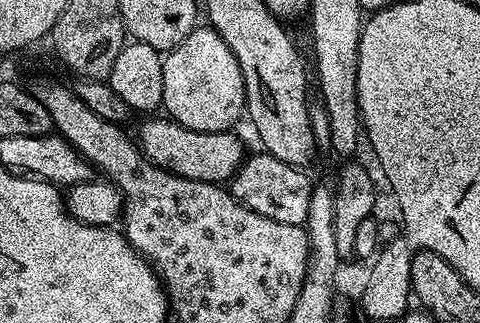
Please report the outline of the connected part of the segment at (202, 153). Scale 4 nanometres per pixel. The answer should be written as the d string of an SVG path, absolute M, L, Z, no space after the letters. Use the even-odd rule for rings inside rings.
M158 117L147 118L150 120L139 129L136 142L141 147L143 155L157 167L183 175L192 181L226 185L242 166L242 143L234 136L233 130L204 133L188 129L166 117L154 118Z

